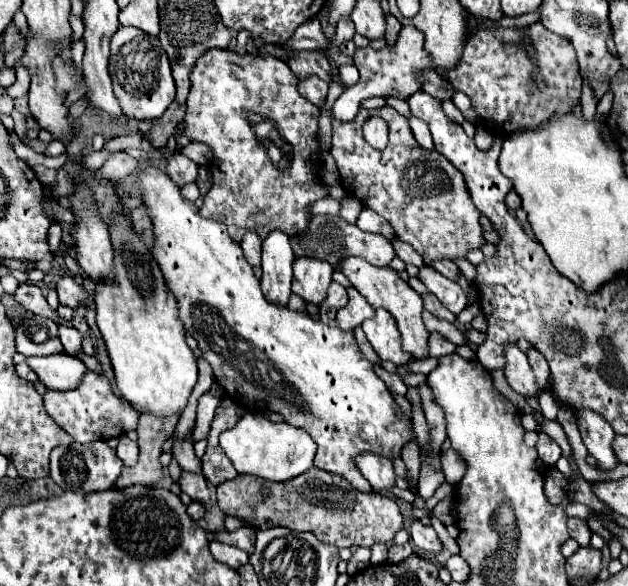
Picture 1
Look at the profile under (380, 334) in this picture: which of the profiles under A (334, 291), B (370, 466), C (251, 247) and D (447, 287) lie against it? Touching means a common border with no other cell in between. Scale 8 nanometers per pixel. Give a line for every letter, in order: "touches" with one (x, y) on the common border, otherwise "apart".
A: apart
B: apart
C: apart
D: apart

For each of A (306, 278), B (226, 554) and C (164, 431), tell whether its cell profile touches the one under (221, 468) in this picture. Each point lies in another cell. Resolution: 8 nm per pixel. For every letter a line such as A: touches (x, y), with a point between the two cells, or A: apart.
A: apart
B: apart
C: apart

